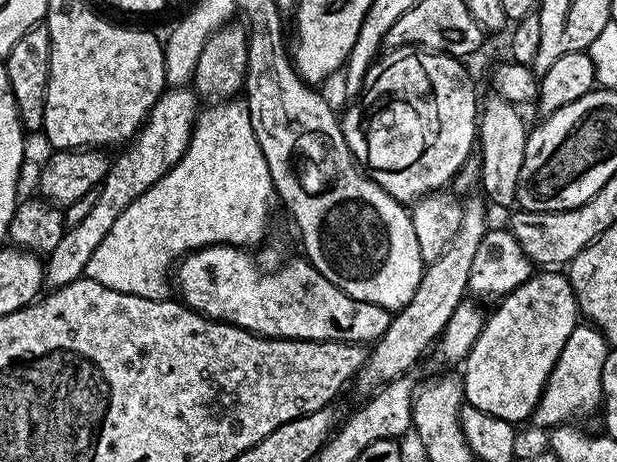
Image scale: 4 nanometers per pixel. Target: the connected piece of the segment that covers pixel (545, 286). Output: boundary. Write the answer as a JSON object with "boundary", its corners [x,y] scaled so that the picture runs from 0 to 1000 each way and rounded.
{"boundary":[[[874,587],[848,617],[807,654],[802,680],[788,688],[773,742],[760,760],[749,792],[747,823],[755,874],[773,881],[773,890],[786,890],[806,907],[818,907],[830,916],[843,916],[862,900],[867,874],[880,851],[883,829],[890,820],[890,803],[896,803],[896,786],[903,786],[903,768],[909,768],[909,751],[916,751],[916,734],[932,714],[935,701],[935,662],[929,621],[917,597],[906,587]]]}

